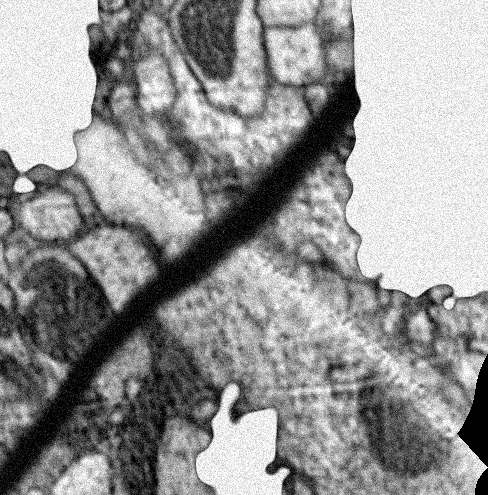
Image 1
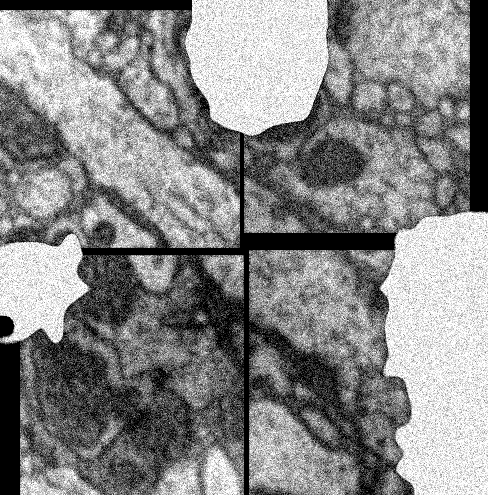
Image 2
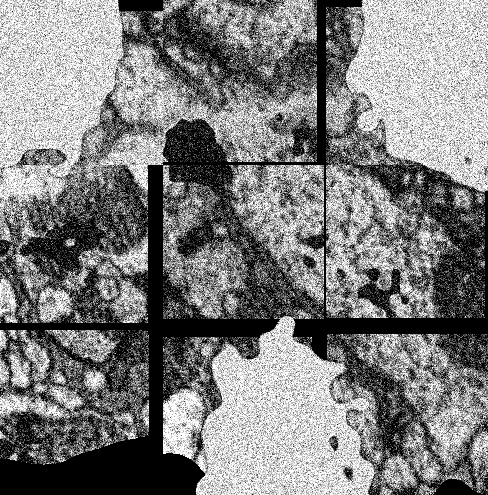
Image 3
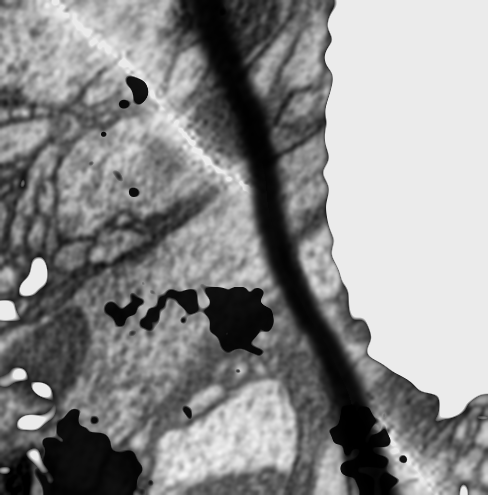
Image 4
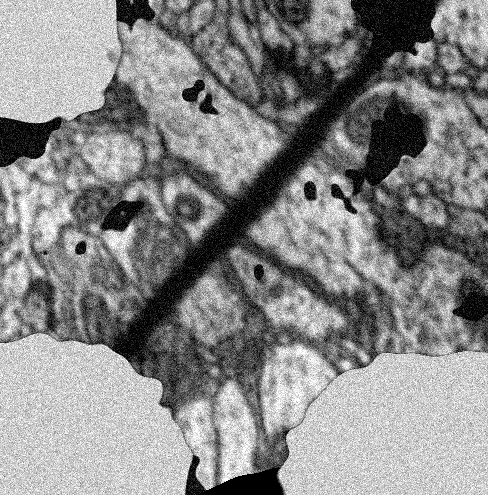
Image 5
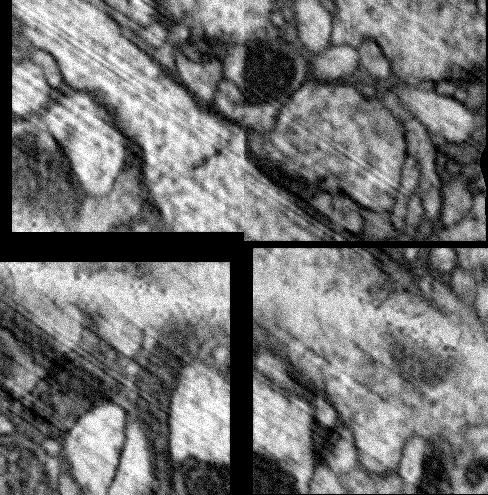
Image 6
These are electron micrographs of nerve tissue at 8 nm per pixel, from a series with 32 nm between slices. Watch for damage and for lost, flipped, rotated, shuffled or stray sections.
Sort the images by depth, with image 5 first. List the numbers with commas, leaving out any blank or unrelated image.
5, 2, 4, 6, 1, 3

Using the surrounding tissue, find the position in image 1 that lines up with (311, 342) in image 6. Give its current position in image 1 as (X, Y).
(285, 421)

